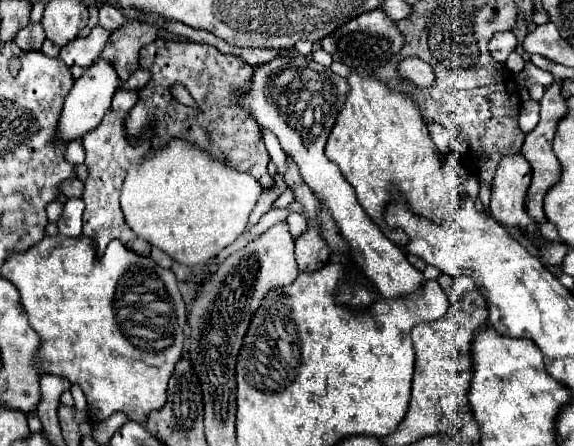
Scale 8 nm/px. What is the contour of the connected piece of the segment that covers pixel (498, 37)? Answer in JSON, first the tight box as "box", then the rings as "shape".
{"box":[489,32,517,62],"shape":[[[503,32],[503,34],[495,34],[495,38],[491,38],[489,42],[489,54],[493,56],[493,60],[497,62],[505,62],[507,56],[517,48],[517,38],[513,32]]]}

